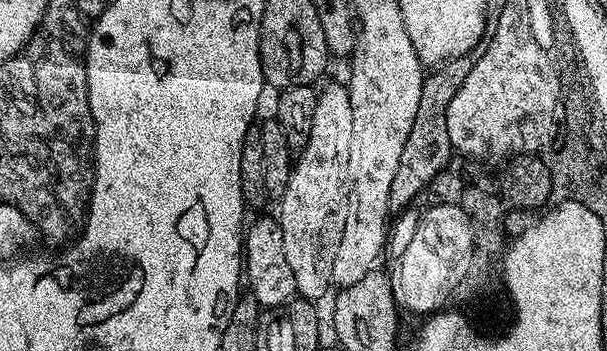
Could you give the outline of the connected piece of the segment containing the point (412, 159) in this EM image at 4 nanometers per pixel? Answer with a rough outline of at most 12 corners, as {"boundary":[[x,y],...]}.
{"boundary":[[474,57],[425,74],[391,210],[417,202],[452,158],[446,116]]}

